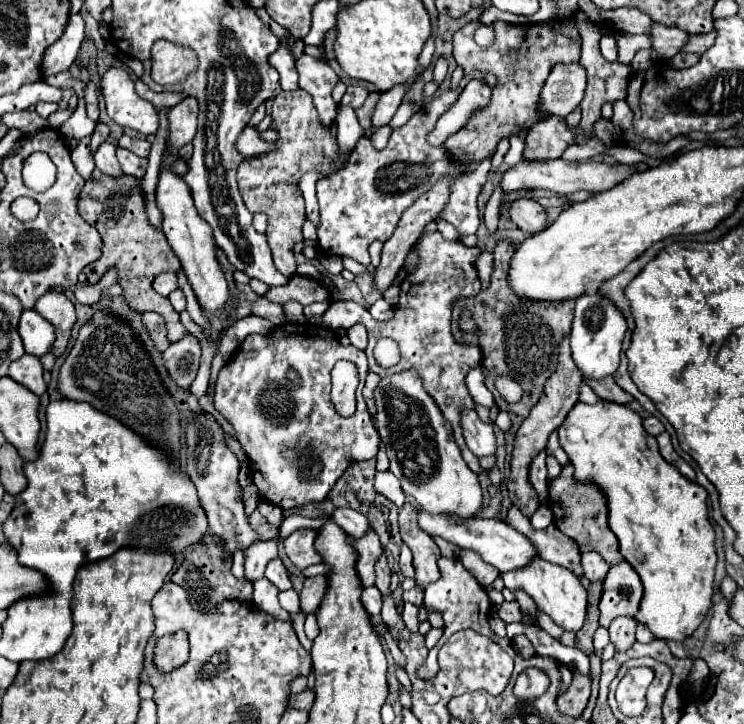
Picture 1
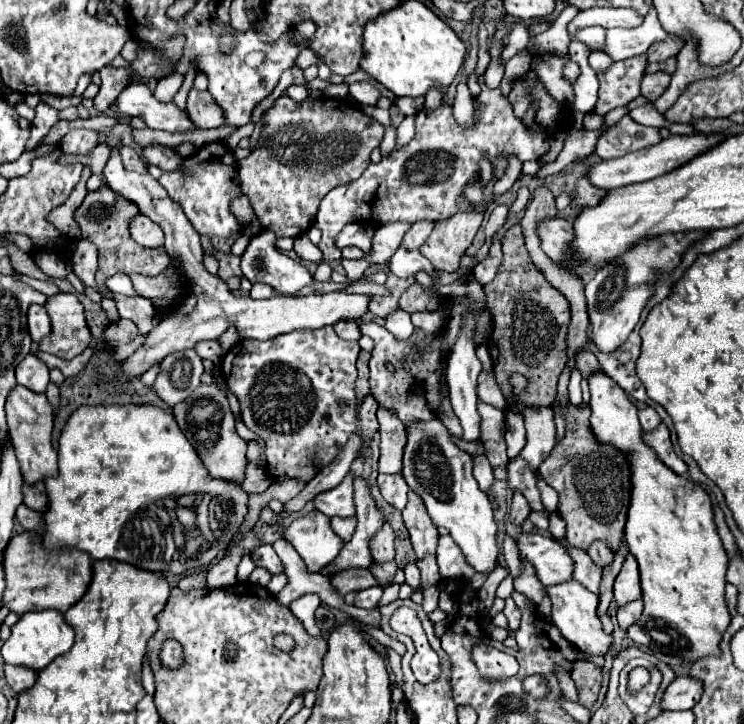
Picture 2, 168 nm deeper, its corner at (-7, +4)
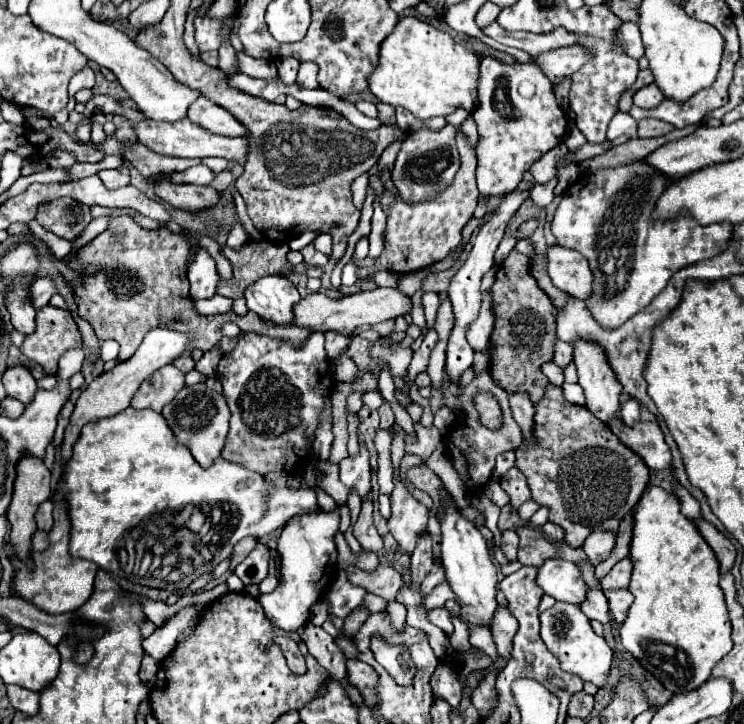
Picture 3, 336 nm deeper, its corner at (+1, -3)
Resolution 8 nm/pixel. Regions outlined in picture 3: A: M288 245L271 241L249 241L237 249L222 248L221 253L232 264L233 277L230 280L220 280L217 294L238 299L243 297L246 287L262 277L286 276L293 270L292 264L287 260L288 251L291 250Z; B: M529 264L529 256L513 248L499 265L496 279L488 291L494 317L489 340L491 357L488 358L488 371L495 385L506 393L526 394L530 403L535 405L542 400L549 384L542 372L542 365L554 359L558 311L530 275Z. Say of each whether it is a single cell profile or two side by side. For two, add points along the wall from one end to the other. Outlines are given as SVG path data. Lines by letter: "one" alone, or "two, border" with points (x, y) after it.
A: one
B: one

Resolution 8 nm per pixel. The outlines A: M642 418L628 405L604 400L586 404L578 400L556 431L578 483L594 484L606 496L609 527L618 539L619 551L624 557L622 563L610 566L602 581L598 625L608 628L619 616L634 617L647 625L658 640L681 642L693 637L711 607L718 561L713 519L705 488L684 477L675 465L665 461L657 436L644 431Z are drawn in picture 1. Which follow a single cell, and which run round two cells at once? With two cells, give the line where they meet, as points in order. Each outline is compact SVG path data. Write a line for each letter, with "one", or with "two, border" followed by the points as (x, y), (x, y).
A: two, border (624, 561), (638, 574), (643, 587), (642, 598), (634, 617)

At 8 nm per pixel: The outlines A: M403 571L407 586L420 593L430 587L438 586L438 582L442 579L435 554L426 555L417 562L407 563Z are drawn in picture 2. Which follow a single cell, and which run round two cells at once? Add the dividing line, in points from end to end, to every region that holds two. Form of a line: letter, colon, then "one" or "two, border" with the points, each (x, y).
A: two, border (416, 562), (415, 565), (419, 570), (420, 576), (419, 590)

